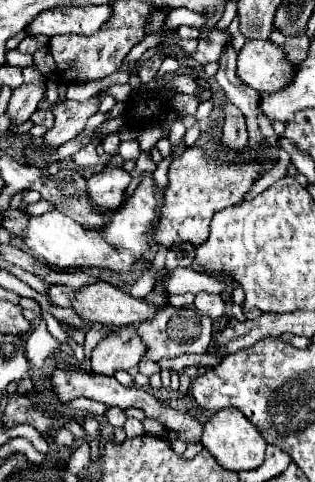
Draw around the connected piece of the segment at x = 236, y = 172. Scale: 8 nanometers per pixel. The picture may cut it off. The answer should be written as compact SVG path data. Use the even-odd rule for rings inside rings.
M185 148L185 152L173 160L169 168L169 184L163 192L163 204L159 222L153 228L151 236L153 242L163 248L173 248L179 244L193 244L201 246L209 236L209 222L215 212L221 208L233 206L243 200L243 196L249 192L253 182L257 180L257 174L261 172L261 164L217 164L205 158L205 152L201 148Z

